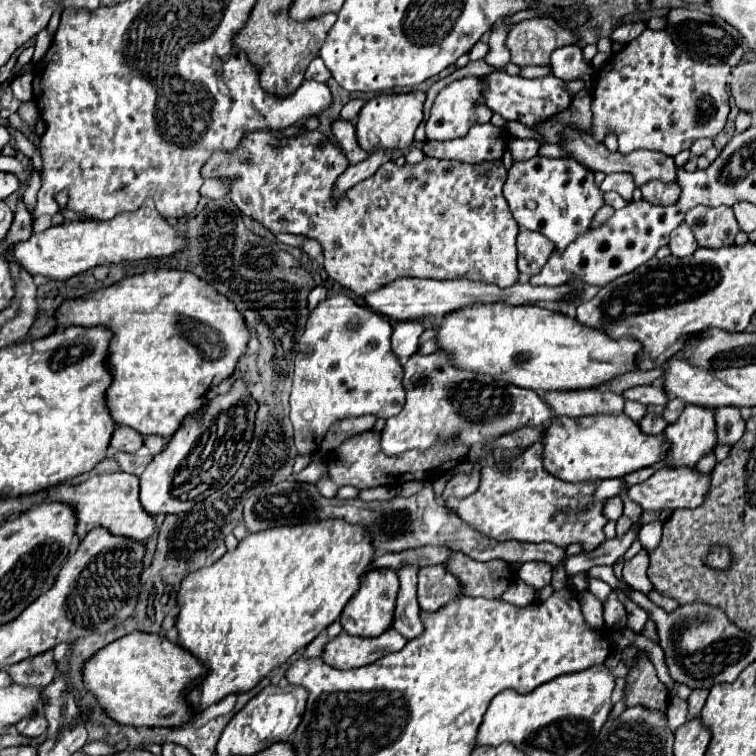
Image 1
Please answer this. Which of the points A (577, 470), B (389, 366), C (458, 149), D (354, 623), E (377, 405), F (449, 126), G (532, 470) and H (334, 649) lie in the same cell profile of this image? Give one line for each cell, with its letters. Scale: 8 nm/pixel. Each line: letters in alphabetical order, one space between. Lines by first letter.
A
B E
C
D
F
G
H

